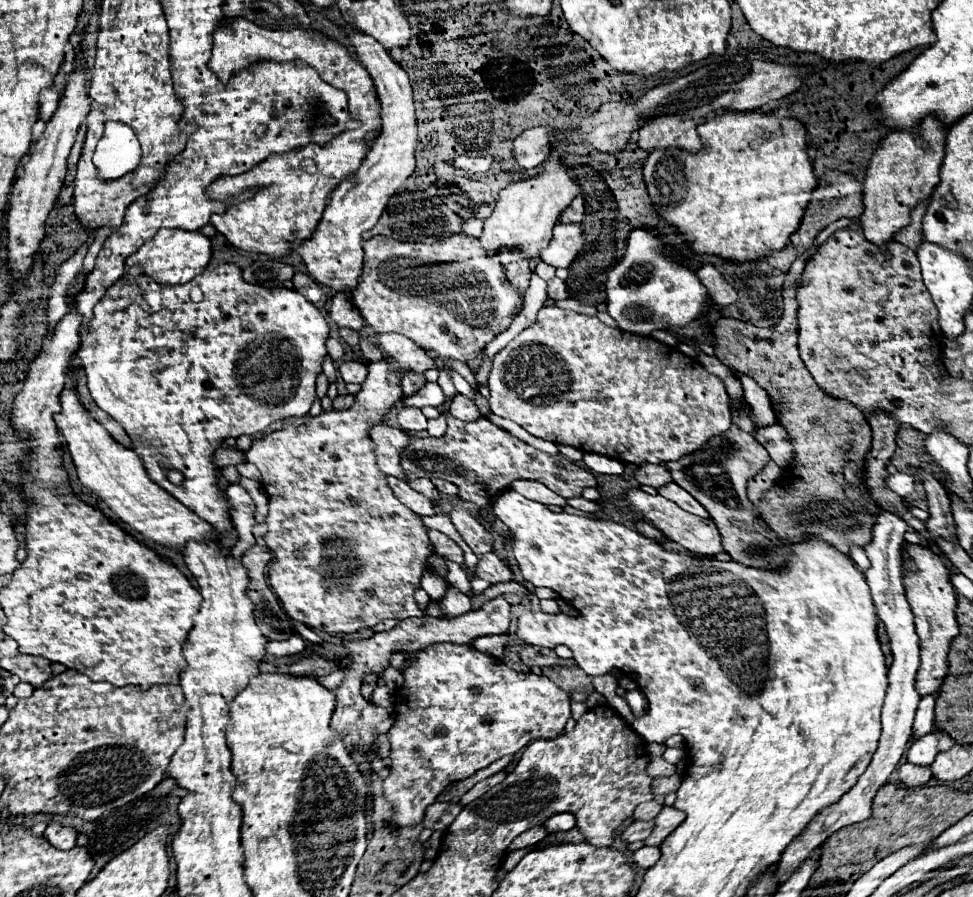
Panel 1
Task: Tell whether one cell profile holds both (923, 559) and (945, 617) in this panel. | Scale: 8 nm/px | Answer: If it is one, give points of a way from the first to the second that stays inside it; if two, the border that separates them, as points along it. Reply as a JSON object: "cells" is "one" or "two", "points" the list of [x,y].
{"cells":"one","points":[[934,587]]}

